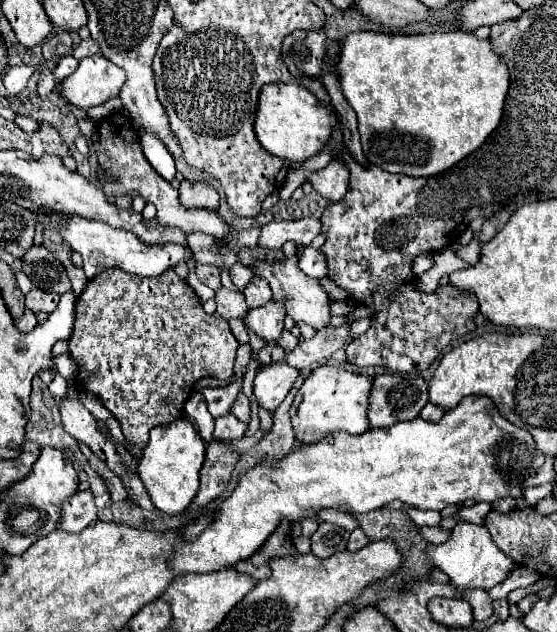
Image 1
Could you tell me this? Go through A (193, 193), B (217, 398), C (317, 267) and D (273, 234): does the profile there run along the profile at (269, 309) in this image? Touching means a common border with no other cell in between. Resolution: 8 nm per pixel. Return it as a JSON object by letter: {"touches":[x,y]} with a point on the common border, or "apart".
{"A":"apart","B":"apart","C":"apart","D":"apart"}

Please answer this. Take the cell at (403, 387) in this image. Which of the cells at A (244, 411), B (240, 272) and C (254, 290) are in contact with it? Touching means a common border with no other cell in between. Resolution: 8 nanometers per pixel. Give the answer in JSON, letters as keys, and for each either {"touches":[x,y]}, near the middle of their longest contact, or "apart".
{"A":"apart","B":"apart","C":"apart"}

